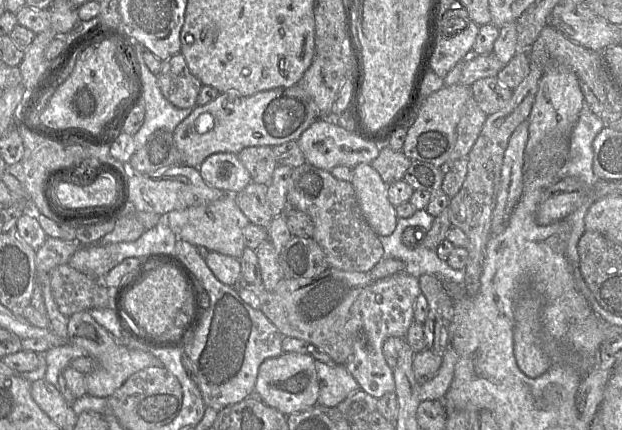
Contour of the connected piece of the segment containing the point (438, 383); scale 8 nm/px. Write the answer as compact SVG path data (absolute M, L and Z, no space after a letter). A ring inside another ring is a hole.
M449 346L442 357L442 366L437 375L420 386L419 398L426 400L443 400L449 390L454 377L457 353L453 346Z

